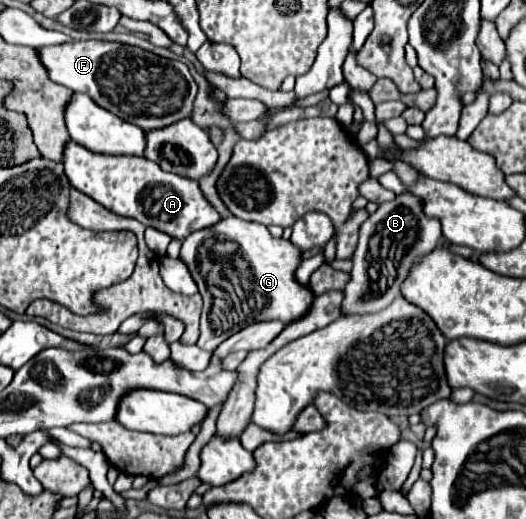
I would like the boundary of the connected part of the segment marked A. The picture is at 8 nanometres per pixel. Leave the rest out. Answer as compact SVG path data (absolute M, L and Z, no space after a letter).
M68 141L64 151L64 173L70 183L122 217L132 217L146 227L158 229L172 239L186 239L198 229L208 229L222 217L214 205L204 197L198 181L162 171L154 161L130 155L98 155Z

